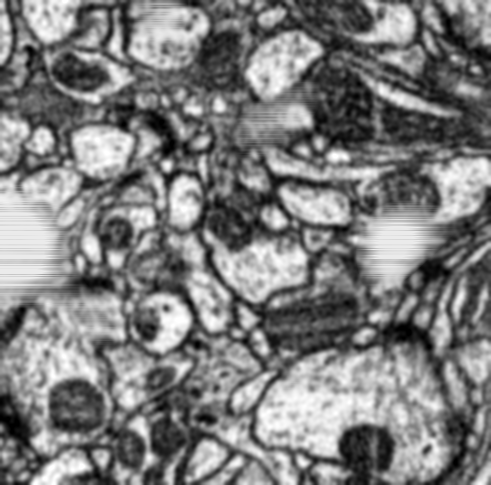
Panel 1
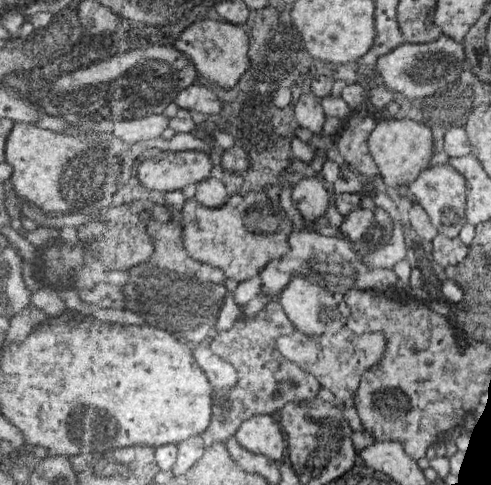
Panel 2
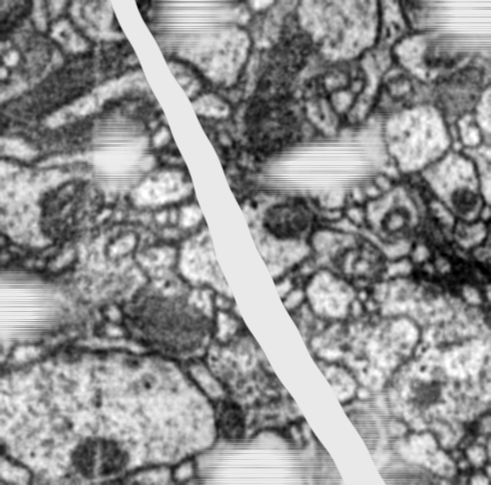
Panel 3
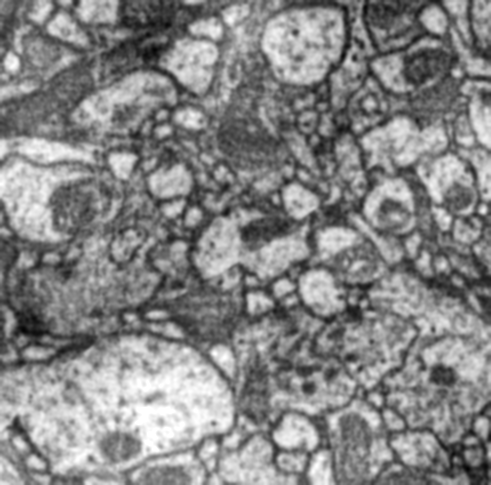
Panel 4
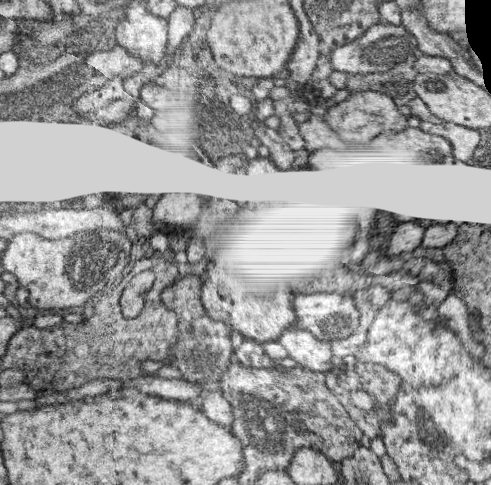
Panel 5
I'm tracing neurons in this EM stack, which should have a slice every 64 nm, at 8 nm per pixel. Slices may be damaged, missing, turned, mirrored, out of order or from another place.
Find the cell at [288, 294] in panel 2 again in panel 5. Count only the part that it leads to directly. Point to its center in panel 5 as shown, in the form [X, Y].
[308, 352]

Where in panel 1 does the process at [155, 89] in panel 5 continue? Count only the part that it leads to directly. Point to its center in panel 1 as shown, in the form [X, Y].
[297, 117]

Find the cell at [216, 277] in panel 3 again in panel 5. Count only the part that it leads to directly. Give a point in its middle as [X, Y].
[250, 297]

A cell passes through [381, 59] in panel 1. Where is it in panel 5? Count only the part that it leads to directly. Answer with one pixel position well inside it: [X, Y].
[28, 4]

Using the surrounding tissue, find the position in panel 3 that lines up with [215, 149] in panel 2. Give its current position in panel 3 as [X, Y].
[225, 156]

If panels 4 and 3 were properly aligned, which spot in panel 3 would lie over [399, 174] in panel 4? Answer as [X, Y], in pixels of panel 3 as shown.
[403, 175]

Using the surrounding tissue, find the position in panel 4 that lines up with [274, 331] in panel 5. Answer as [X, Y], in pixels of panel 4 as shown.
[293, 264]

